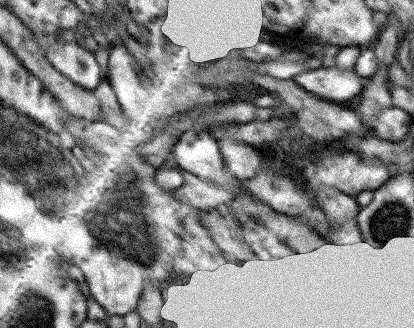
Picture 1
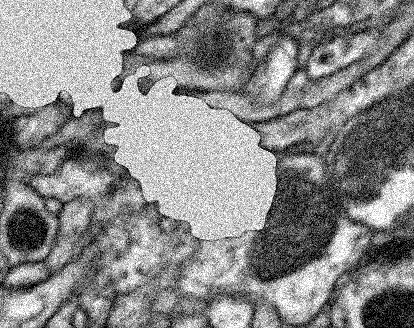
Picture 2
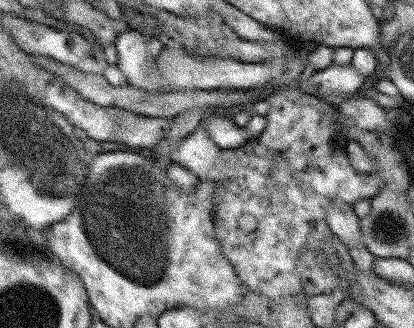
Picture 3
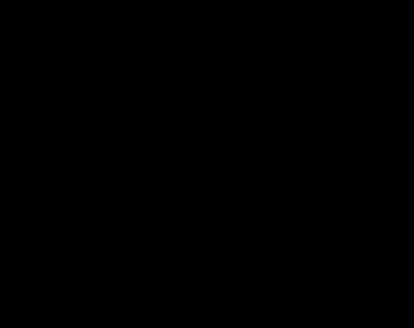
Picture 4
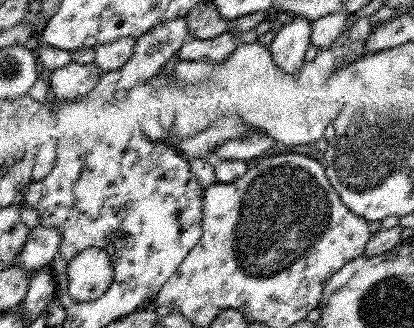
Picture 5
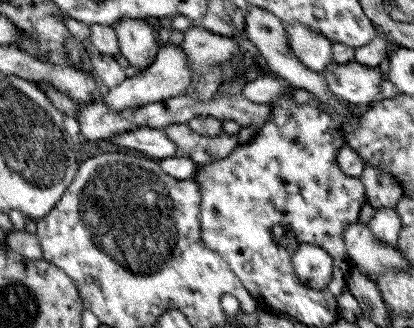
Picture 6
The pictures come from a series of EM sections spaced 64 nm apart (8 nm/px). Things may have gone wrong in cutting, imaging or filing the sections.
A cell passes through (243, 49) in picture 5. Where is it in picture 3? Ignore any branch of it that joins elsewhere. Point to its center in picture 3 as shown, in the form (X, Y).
(178, 71)

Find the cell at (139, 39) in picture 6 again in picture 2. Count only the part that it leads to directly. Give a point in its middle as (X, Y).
(269, 79)

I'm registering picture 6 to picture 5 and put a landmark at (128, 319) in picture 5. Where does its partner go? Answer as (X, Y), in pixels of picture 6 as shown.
(276, 313)

